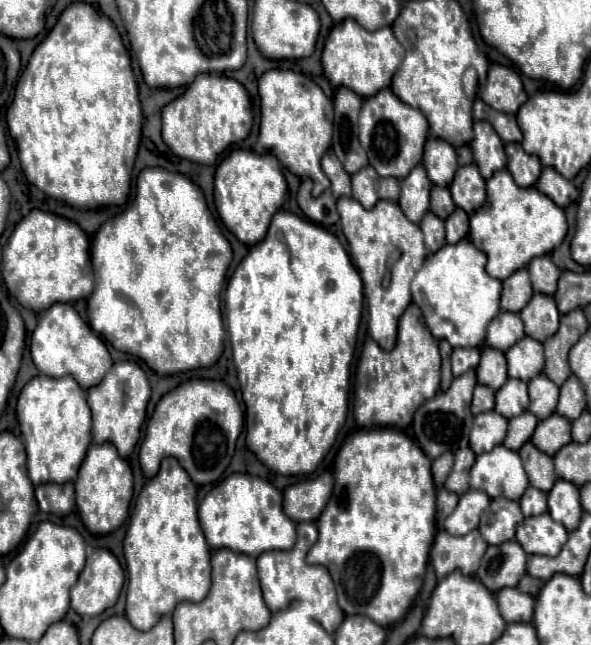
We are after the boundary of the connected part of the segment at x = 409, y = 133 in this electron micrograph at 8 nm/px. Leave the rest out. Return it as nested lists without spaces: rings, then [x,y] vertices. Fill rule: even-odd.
[[[382,89],[362,103],[360,111],[360,143],[368,155],[370,165],[382,177],[404,179],[412,167],[422,161],[424,143],[428,137],[428,121],[422,111],[400,103],[390,89]]]

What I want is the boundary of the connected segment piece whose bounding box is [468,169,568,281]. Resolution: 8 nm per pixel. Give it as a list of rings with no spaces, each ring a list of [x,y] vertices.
[[[508,169],[496,171],[486,181],[486,203],[470,217],[470,241],[488,257],[486,273],[506,279],[518,269],[528,267],[534,257],[548,255],[566,237],[568,225],[564,211],[536,187],[518,187]]]

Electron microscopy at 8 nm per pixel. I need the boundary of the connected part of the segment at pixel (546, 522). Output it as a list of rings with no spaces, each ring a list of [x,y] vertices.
[[[548,513],[528,517],[516,529],[516,541],[524,547],[528,555],[558,555],[564,547],[568,533],[564,525],[556,523]]]

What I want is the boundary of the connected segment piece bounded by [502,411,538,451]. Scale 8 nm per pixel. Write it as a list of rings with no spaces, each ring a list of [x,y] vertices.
[[[530,411],[520,413],[516,419],[508,421],[508,433],[502,445],[518,451],[532,437],[532,431],[536,429],[536,425],[538,425],[538,419]]]

